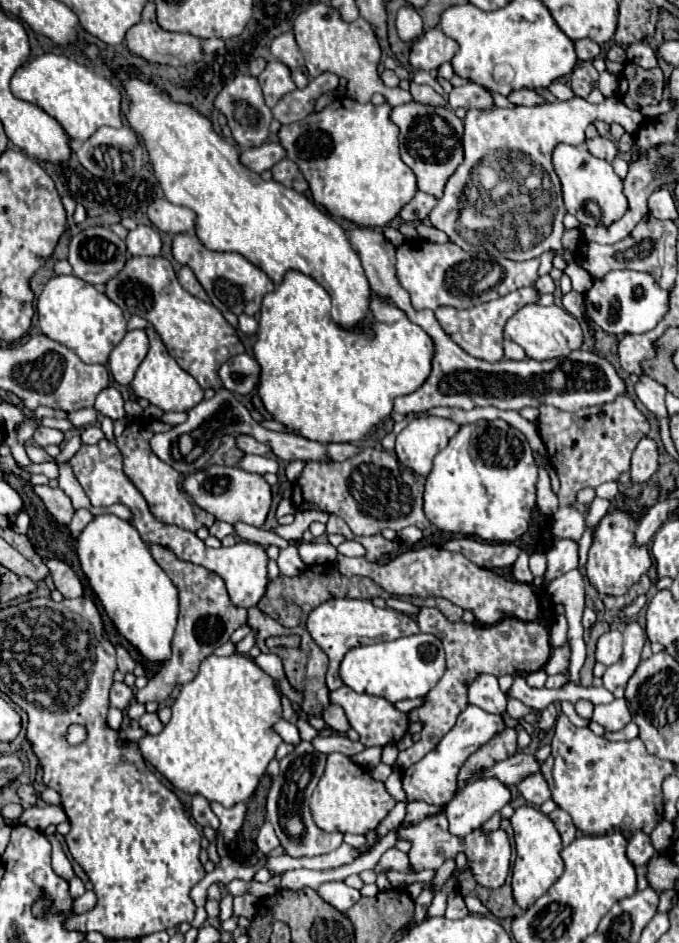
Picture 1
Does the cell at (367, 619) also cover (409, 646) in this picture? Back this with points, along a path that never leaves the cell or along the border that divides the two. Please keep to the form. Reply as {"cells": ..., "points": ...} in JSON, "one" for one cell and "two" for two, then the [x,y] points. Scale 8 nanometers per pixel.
{"cells":"two","points":[[340,667],[344,655],[350,649],[354,649],[354,647],[375,642],[394,641],[394,639],[399,639],[400,637],[417,635],[421,632]]}

